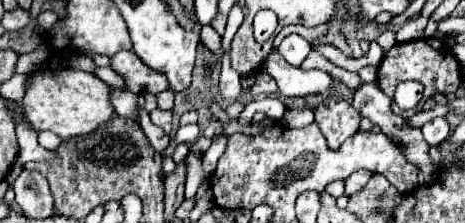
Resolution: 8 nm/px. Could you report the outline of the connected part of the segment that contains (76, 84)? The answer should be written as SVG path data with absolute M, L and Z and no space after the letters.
M63 68L55 72L51 70L37 72L27 86L21 106L25 118L37 132L51 130L63 140L81 134L93 134L97 126L109 122L109 118L113 118L115 114L111 104L111 86L105 84L95 74L73 68Z

